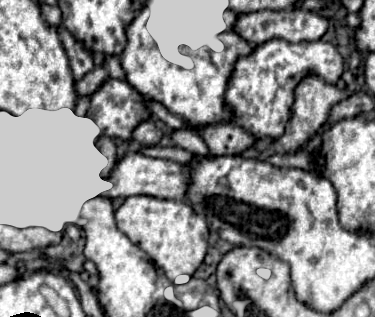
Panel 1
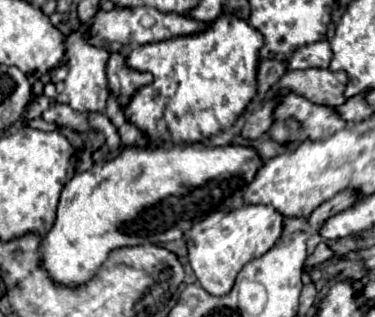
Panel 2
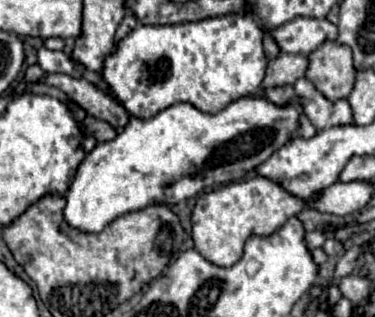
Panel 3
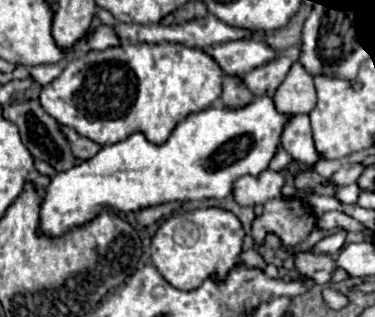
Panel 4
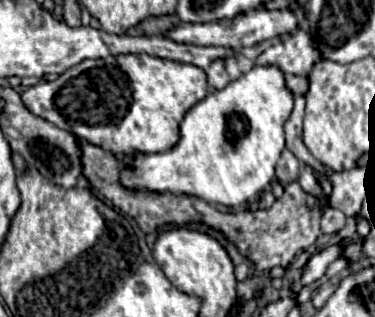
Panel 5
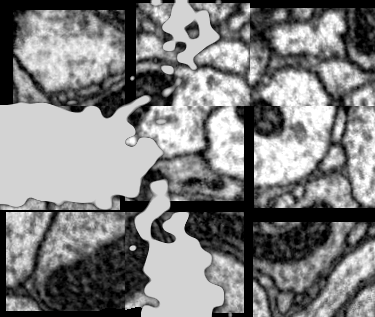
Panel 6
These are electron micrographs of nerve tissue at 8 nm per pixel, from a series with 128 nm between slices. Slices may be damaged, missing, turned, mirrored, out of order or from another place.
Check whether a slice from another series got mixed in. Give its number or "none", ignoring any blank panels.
none

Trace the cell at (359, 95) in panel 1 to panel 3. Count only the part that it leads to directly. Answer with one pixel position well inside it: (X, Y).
(99, 105)

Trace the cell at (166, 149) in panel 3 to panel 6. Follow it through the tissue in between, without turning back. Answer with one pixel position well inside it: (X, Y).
(284, 128)

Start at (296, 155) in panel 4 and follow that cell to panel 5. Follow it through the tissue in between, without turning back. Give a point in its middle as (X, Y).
(349, 191)

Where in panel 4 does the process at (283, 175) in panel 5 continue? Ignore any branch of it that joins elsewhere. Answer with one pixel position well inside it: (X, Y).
(282, 162)

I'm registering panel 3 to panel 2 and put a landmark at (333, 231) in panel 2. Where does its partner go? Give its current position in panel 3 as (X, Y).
(340, 202)

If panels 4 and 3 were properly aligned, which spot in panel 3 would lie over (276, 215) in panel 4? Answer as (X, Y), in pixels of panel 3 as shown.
(319, 195)

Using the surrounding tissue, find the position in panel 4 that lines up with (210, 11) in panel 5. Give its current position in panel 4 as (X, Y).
(228, 7)

